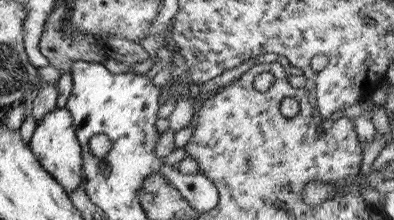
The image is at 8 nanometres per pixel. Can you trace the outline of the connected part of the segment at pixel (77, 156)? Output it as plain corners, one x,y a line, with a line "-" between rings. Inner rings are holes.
56,107
46,114
36,126
29,146
40,165
64,187
68,195
84,183
82,148
73,125
71,111
68,108

